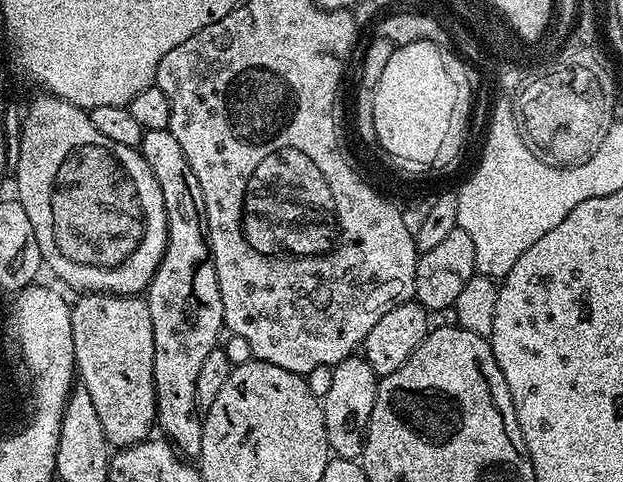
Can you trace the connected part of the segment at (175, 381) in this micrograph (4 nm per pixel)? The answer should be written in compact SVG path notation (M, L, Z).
M167 128L145 131L138 151L150 166L154 178L158 178L158 186L162 186L162 202L166 206L168 223L168 245L146 289L146 299L150 306L150 322L154 326L153 374L156 391L156 424L165 432L161 433L181 457L196 458L202 450L202 412L196 406L194 385L198 382L202 362L212 349L217 347L219 340L216 339L224 328L222 294L218 290L218 274L214 270L212 252L208 248L202 186L198 186L198 178L194 178L194 170L190 170L190 162L186 162L186 154L182 154L182 146L178 146L178 138L174 138L174 134Z

